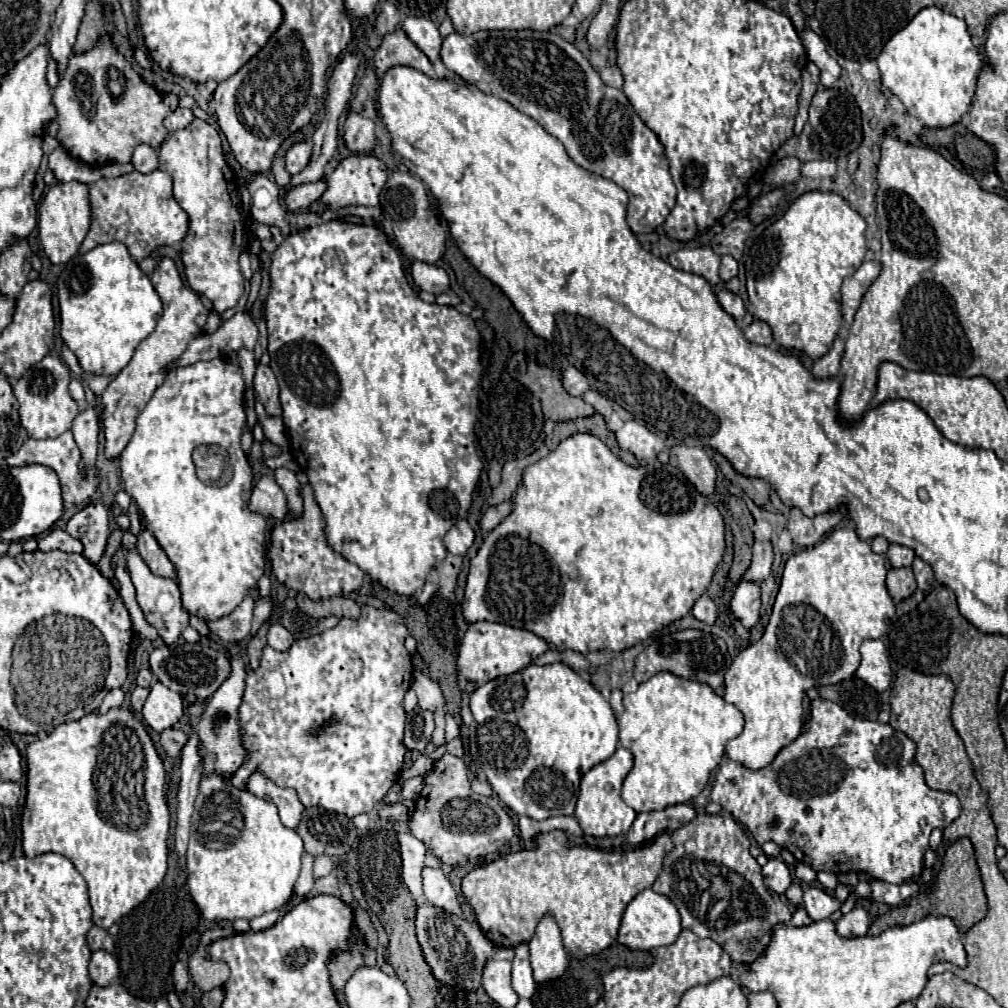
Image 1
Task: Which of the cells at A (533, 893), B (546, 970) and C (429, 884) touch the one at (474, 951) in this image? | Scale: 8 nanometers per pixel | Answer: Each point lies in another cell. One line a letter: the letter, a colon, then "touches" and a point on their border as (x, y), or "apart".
A: touches (483, 933)
B: apart
C: touches (442, 909)

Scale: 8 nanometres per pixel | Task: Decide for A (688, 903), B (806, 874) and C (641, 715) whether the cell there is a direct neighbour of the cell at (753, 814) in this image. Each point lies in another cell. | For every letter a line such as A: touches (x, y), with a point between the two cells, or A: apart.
A: touches (737, 821)
B: touches (807, 864)
C: touches (715, 770)

